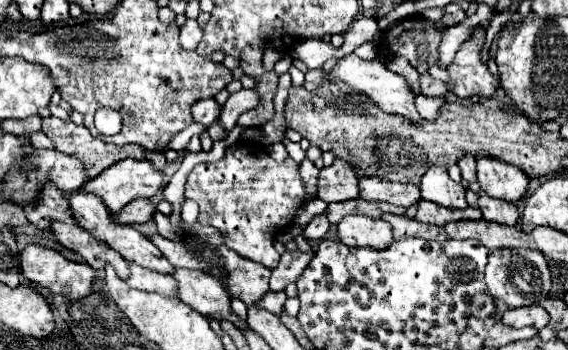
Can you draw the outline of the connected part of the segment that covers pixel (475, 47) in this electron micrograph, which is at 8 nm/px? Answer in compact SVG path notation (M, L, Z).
M475 27L471 37L463 41L463 45L459 47L455 59L445 67L451 79L447 83L449 93L461 99L469 99L473 95L479 95L479 97L495 95L499 83L479 57L483 49L483 41L485 41L485 29Z

